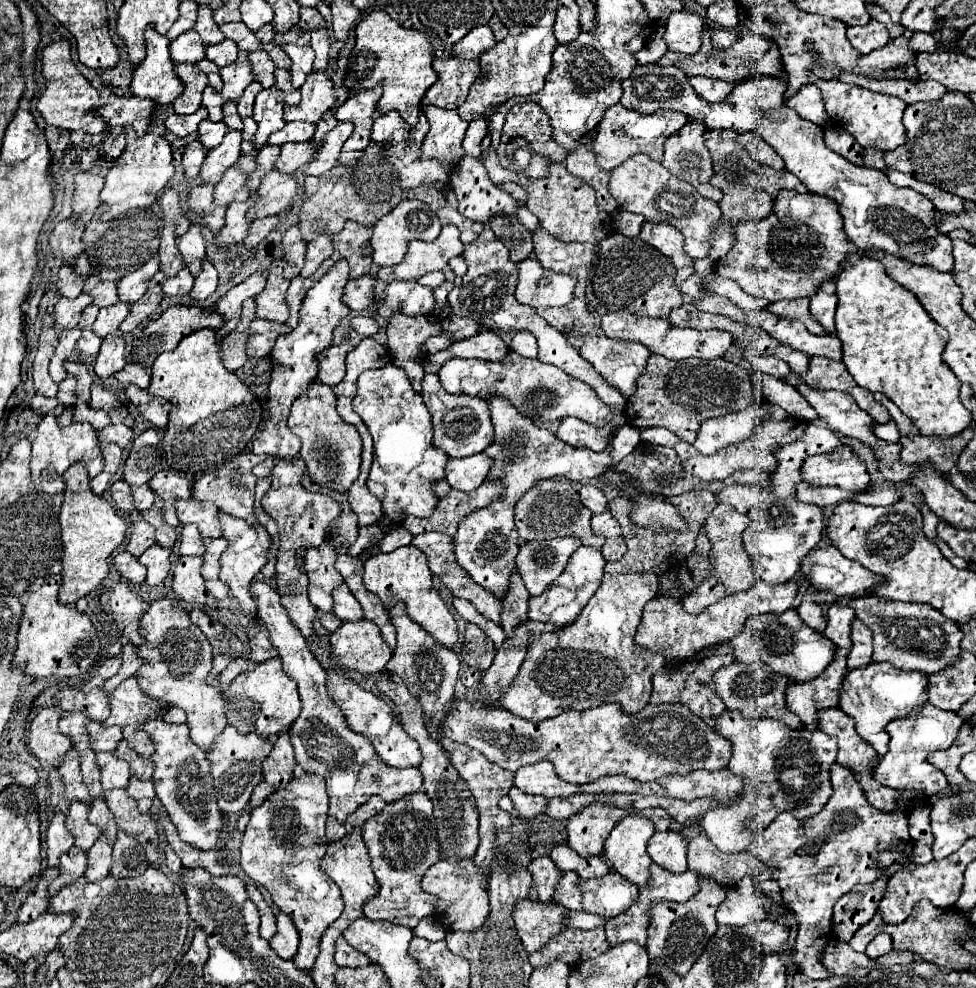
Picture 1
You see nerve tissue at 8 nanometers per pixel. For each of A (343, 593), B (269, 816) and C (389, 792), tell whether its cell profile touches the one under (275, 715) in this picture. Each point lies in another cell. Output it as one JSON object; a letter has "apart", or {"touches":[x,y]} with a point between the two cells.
{"A":"apart","B":"apart","C":{"touches":[296,687]}}

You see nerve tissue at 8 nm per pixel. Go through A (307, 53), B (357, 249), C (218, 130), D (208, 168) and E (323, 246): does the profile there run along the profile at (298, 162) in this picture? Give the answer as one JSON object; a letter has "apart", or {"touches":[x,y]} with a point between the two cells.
{"A":"apart","B":"apart","C":"apart","D":"apart","E":"apart"}

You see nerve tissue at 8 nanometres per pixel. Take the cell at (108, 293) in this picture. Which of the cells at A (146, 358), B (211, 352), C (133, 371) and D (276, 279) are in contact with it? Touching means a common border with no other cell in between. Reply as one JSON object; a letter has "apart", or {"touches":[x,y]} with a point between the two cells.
{"A":"apart","B":"apart","C":"apart","D":"apart"}

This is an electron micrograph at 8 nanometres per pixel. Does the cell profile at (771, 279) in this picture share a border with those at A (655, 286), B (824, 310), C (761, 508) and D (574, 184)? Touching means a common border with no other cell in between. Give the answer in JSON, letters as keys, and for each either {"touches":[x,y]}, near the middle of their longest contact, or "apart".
{"A":"apart","B":{"touches":[820,286]},"C":"apart","D":"apart"}

